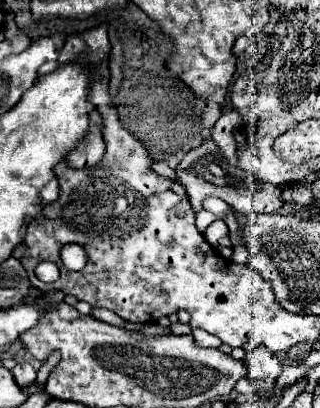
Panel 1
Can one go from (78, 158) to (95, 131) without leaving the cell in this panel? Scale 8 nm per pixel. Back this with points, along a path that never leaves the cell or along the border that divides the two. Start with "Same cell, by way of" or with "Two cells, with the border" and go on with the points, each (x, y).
Same cell, by way of (91, 146)

